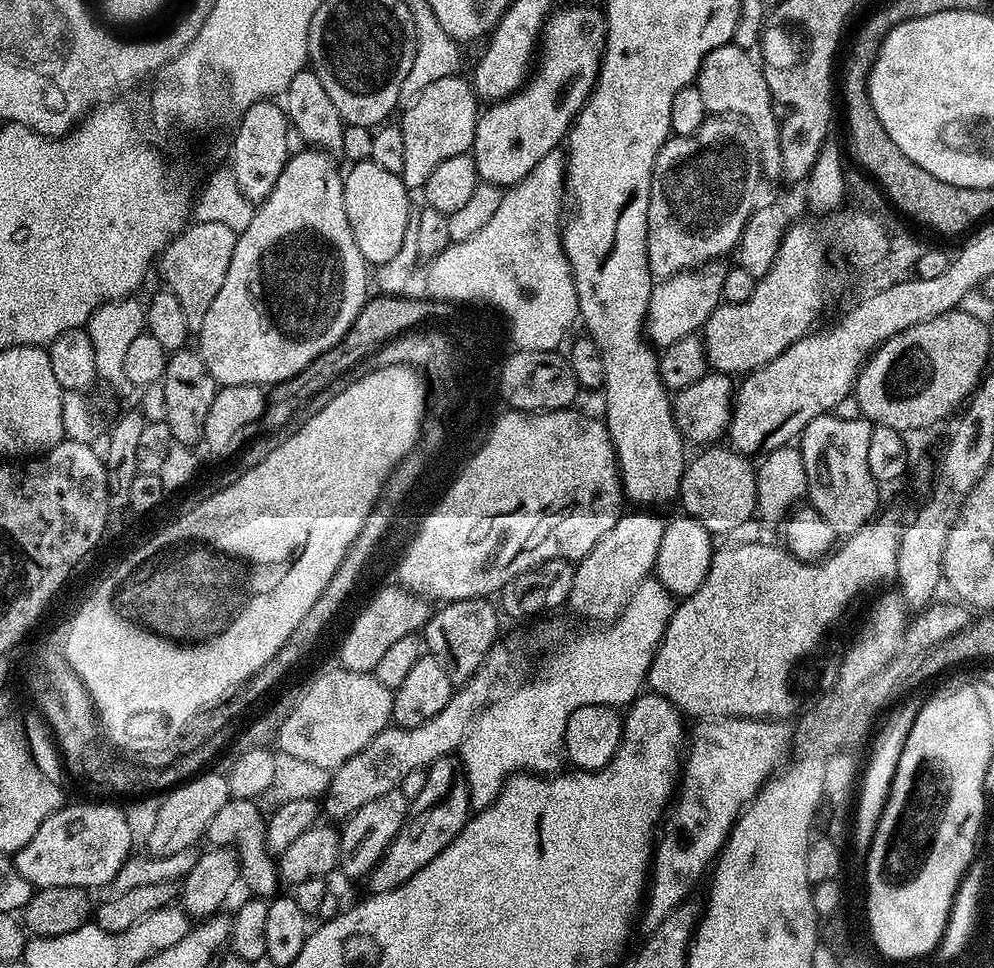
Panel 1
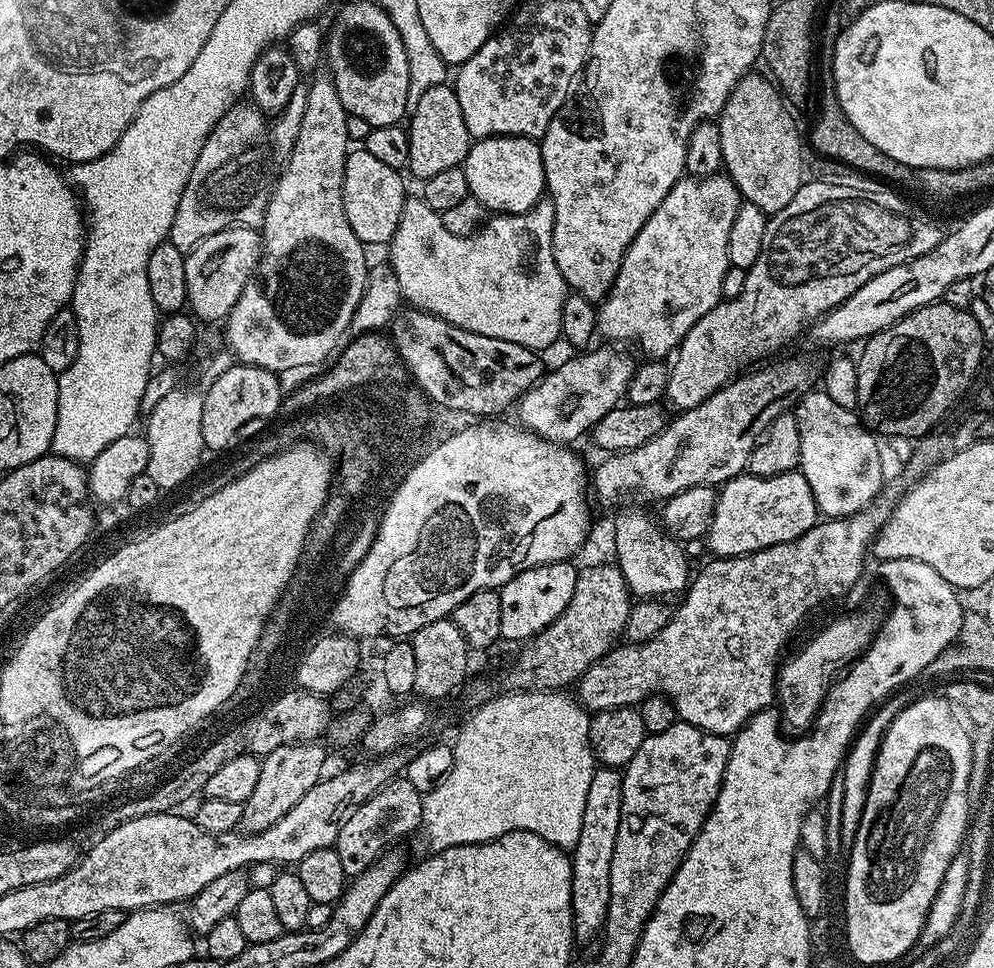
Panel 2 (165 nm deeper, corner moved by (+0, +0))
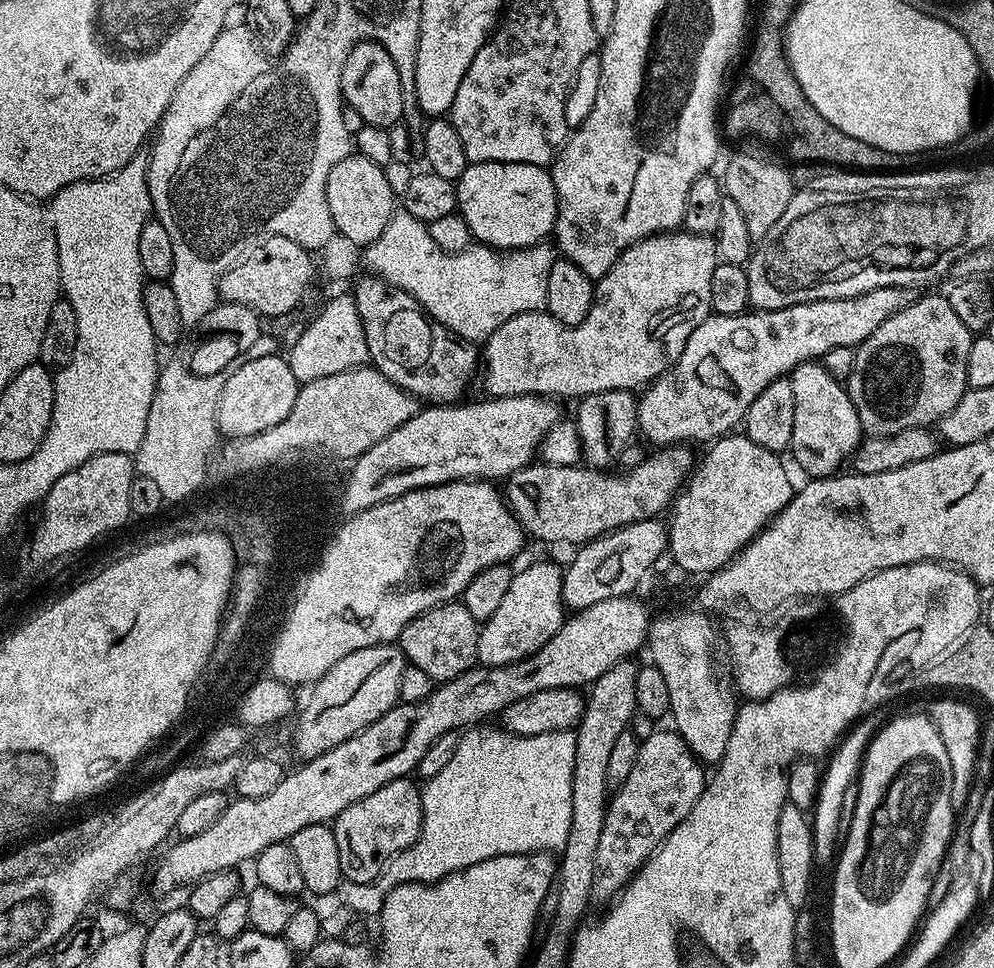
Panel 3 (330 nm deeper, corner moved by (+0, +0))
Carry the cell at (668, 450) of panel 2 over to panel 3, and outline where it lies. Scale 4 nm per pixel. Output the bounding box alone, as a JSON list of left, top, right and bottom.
[502,444,694,546]

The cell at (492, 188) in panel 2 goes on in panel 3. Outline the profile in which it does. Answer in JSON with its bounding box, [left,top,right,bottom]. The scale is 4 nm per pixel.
[454,162,556,250]

